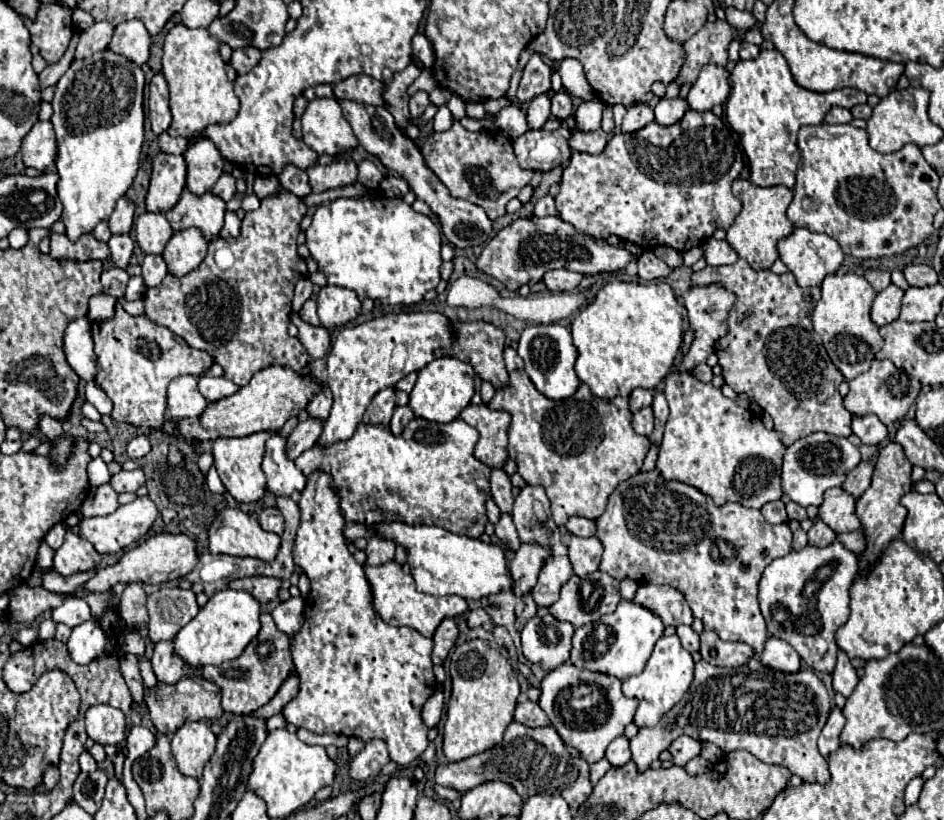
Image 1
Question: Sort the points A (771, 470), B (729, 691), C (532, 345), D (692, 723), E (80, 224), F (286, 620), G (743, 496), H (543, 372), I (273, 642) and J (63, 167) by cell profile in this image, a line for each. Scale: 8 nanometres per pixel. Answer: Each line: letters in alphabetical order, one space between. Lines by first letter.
A G
B D
C H
E J
F
I

